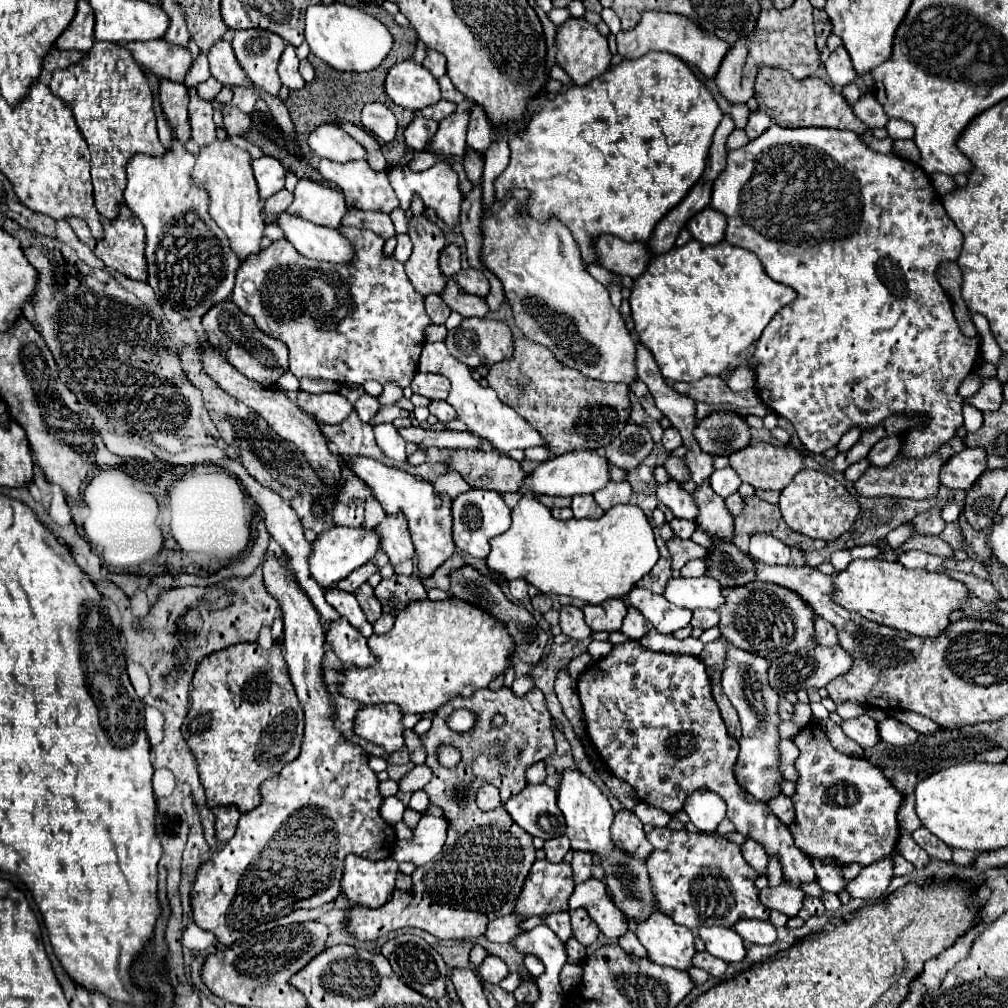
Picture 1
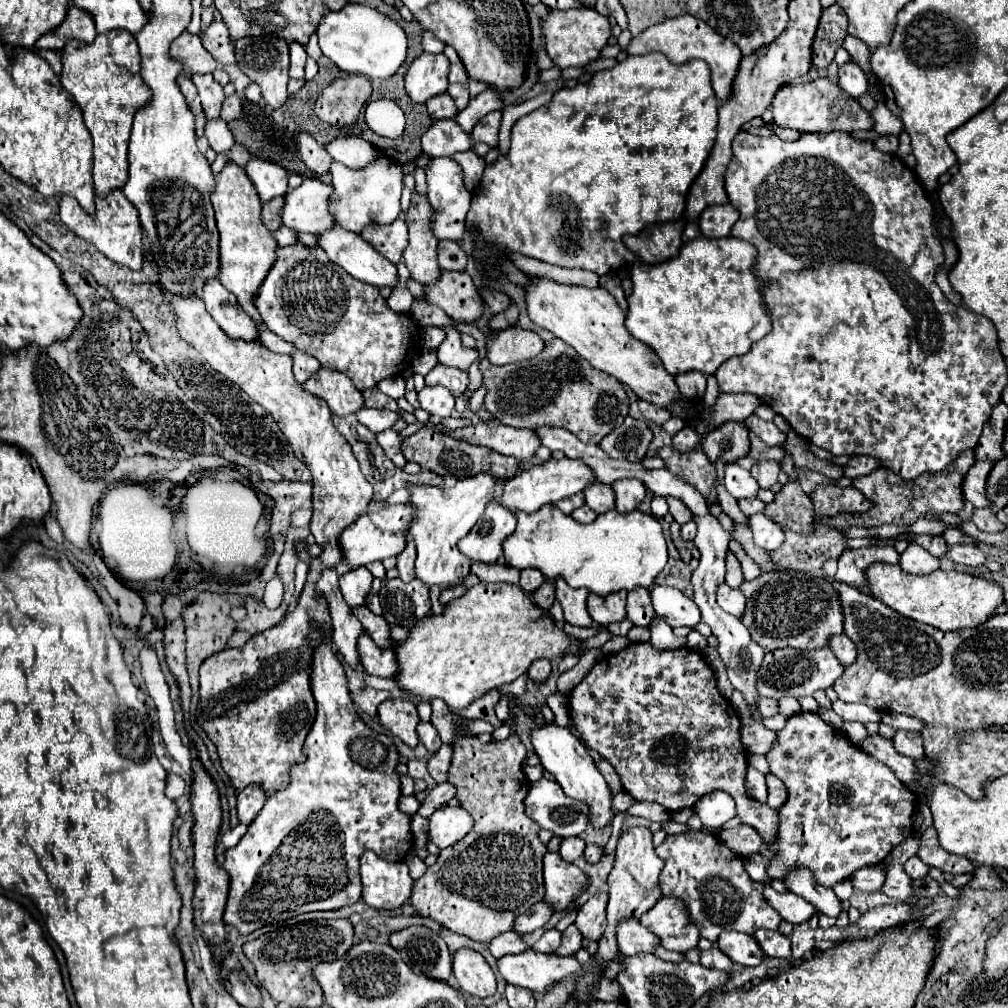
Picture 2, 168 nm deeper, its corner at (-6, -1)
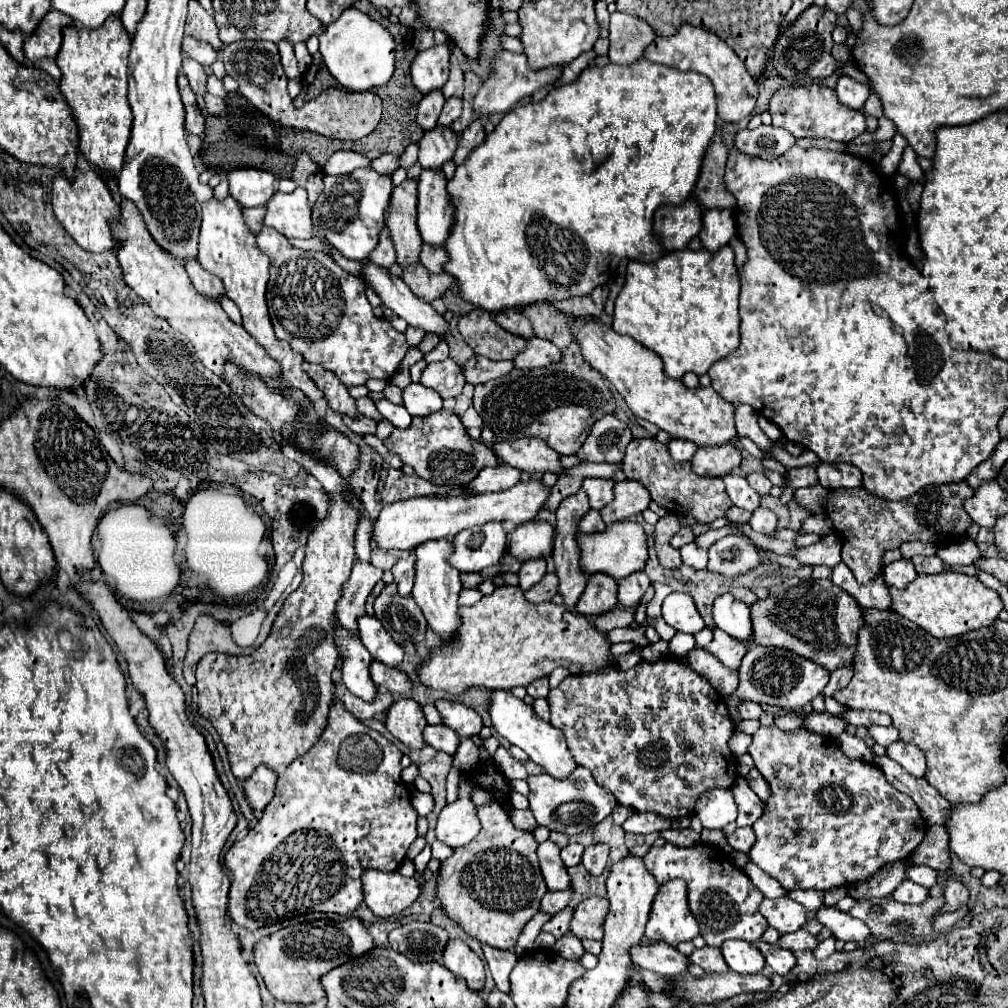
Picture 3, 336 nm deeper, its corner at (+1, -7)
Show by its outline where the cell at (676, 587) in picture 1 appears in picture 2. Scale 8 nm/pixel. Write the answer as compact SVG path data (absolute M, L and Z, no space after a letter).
M724 583L724 585L718 587L718 605L720 605L726 613L730 613L730 615L734 615L734 617L740 619L740 617L744 615L746 597L744 597L742 591L736 591L736 589L732 589L732 587L728 587L728 585Z

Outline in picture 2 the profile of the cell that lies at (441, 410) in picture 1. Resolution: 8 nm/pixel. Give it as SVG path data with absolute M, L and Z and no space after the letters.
M424 387L418 391L418 401L420 401L420 407L424 411L428 411L430 415L436 415L436 417L450 417L450 413L454 411L454 395L448 393L448 389L444 387Z

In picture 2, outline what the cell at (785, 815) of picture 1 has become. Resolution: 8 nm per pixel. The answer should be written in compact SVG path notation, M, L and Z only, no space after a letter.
M768 773L766 775L766 785L768 785L768 805L772 809L780 809L780 805L784 805L786 797L788 797L784 783L776 775Z

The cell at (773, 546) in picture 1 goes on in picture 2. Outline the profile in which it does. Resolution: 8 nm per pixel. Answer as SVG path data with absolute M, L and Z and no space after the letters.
M756 513L750 517L750 527L754 533L754 543L766 551L774 551L784 543L784 533L782 527L776 525L770 517L764 513Z

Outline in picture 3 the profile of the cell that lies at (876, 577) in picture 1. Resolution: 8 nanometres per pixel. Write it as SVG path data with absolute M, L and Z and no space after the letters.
M943 571L937 575L917 575L905 589L889 587L889 595L891 611L913 621L917 627L925 629L937 639L947 639L979 627L989 627L989 623L993 623L999 611L1003 609L997 591L985 587L977 577L955 571Z

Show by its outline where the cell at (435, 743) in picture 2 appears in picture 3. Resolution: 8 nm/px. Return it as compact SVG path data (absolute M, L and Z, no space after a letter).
M427 725L423 731L423 739L427 745L431 745L435 751L443 751L449 755L455 755L459 747L459 737L455 731L451 731L445 725Z

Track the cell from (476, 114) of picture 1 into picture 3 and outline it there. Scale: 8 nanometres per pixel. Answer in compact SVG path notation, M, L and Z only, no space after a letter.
M473 121L463 133L461 133L461 141L459 141L459 147L457 147L457 153L453 157L453 161L457 165L461 165L469 153L473 149L477 149L481 143L485 141L485 129L483 129L483 123L481 121Z

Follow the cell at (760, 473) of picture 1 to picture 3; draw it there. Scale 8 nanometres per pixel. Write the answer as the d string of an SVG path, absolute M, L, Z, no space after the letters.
M751 473L751 475L747 475L747 481L749 481L749 485L751 485L759 495L767 495L769 489L773 487L771 481L769 481L763 473Z

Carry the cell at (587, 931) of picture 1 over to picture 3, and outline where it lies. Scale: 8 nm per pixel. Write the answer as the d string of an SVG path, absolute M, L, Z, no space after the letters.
M589 897L581 901L571 919L571 933L579 939L603 939L603 919L609 909L605 897Z

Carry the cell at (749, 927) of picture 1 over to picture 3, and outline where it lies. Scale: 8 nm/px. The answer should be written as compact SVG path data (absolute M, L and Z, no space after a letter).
M765 941L757 943L757 947L759 947L761 955L765 957L767 965L769 965L775 973L787 975L787 973L793 969L793 965L795 965L795 955L793 955L789 949L783 949L783 947L779 947L779 945L769 945L769 943L765 943Z

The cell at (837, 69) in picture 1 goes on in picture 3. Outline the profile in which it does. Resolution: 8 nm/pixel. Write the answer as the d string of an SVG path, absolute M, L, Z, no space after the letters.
M841 75L837 81L837 97L843 105L851 107L851 109L861 109L865 99L869 97L869 87L849 75Z

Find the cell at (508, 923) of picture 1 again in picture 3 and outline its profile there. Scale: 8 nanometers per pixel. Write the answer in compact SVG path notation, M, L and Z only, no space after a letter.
M555 891L555 893L545 893L545 897L541 899L541 905L539 905L539 911L541 913L547 913L547 915L555 915L559 913L561 909L567 907L569 899L571 899L571 893L573 891Z

